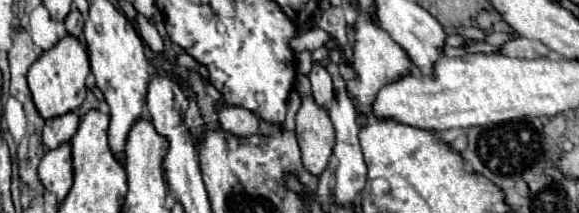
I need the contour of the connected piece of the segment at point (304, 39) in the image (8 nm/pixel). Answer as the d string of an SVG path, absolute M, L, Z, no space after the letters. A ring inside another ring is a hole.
M313 27L311 31L307 31L307 33L299 35L299 37L295 37L293 41L289 41L289 49L293 49L293 53L297 55L297 53L301 53L301 51L305 51L305 49L309 49L309 51L319 49L319 47L325 45L329 39L331 39L331 37L329 37L327 31L323 31L323 29L319 29L319 27Z

